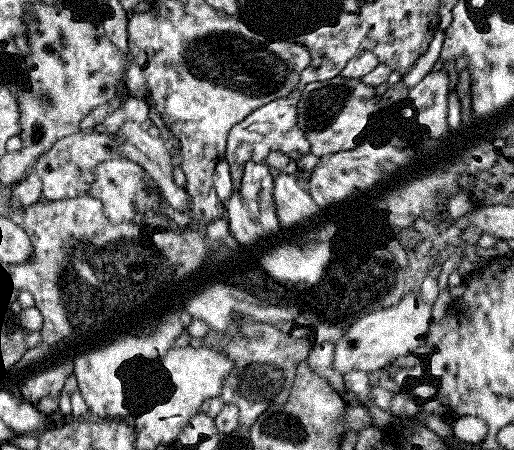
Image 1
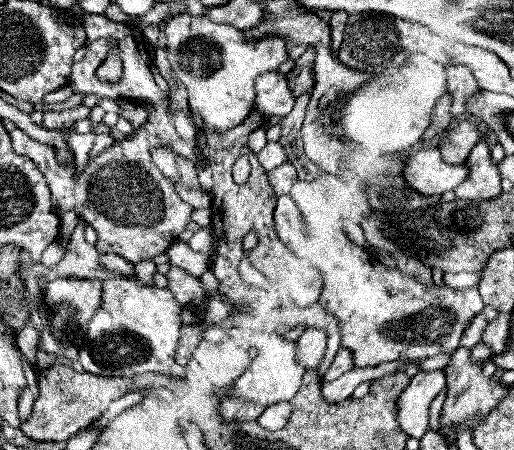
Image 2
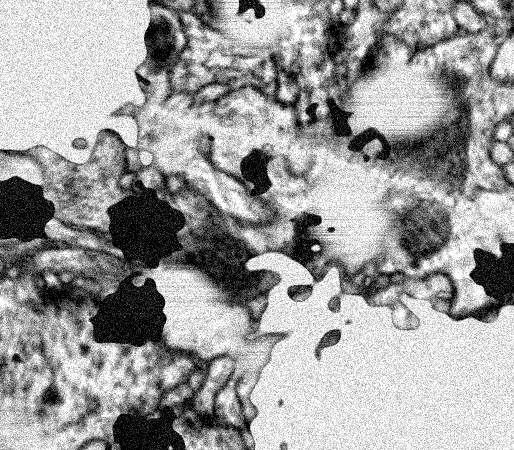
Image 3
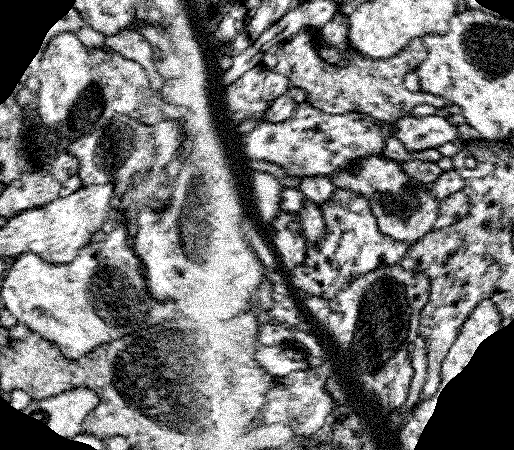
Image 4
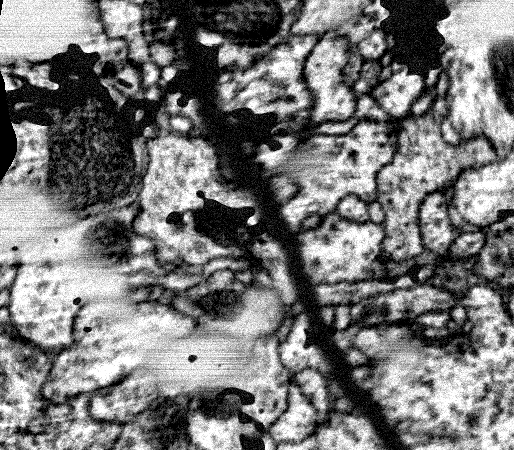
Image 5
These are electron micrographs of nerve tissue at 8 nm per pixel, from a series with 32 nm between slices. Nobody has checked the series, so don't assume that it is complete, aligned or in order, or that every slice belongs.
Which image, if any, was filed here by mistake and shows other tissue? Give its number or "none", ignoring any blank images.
2

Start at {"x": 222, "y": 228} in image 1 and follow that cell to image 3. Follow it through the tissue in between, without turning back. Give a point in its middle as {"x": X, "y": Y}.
{"x": 319, "y": 128}

